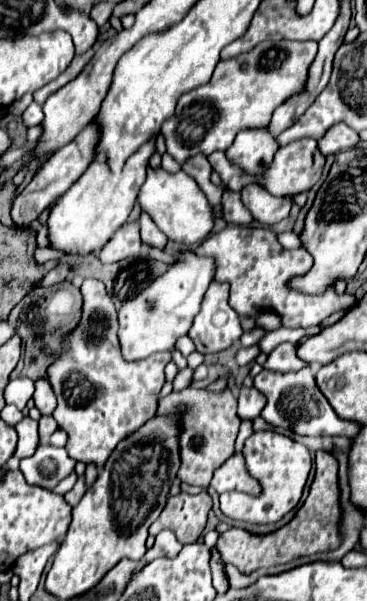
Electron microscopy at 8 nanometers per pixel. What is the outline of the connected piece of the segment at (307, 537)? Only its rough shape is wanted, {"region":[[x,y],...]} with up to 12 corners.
{"region":[[315,453],[305,503],[281,529],[233,529],[217,549],[241,573],[341,545],[339,463]]}

